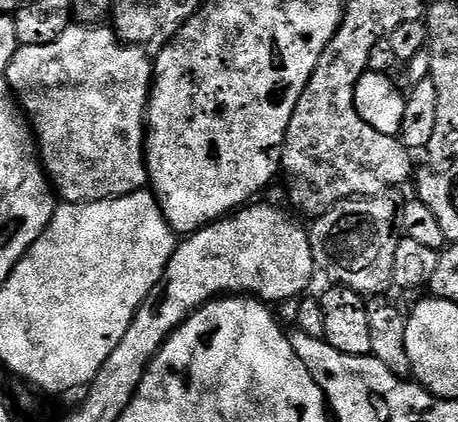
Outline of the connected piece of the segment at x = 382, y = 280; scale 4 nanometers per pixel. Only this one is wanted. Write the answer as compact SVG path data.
M381 195L379 197L357 197L350 201L339 201L332 209L326 210L326 212L318 218L315 218L311 222L308 229L310 247L313 249L313 259L315 261L315 268L325 273L329 277L329 282L337 285L344 285L348 289L353 289L355 293L361 295L384 295L388 288L393 288L394 282L392 276L394 275L394 255L396 254L396 243L398 240L398 218L400 216L400 205L398 201L392 198L392 195Z

